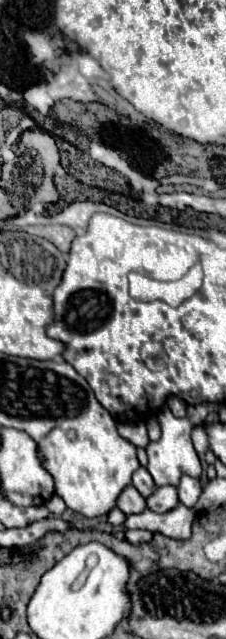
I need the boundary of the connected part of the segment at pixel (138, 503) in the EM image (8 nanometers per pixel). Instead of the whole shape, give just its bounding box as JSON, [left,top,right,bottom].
[117,485,147,515]

